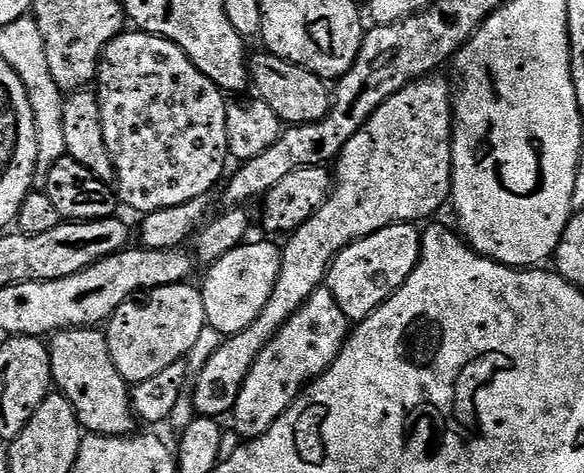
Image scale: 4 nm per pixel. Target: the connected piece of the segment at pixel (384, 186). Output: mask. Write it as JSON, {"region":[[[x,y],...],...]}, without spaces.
{"region":[[[440,75],[420,77],[397,91],[345,143],[333,165],[333,188],[325,203],[282,246],[281,271],[269,303],[249,328],[230,334],[198,370],[193,404],[200,417],[223,419],[241,395],[245,375],[282,325],[326,282],[335,256],[347,245],[390,225],[426,222],[451,196],[453,85]]]}

